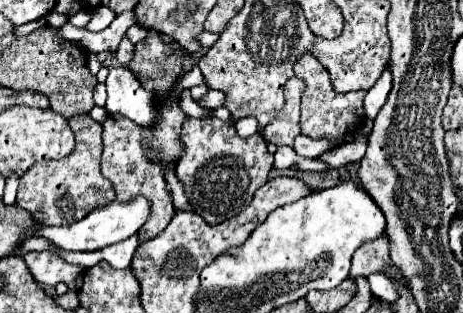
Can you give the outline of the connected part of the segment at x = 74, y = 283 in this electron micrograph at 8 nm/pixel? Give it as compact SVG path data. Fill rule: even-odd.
M30 251L24 255L24 261L32 273L32 277L42 285L56 285L66 283L70 289L80 289L82 281L82 267L70 265L62 261L58 255L48 251Z

